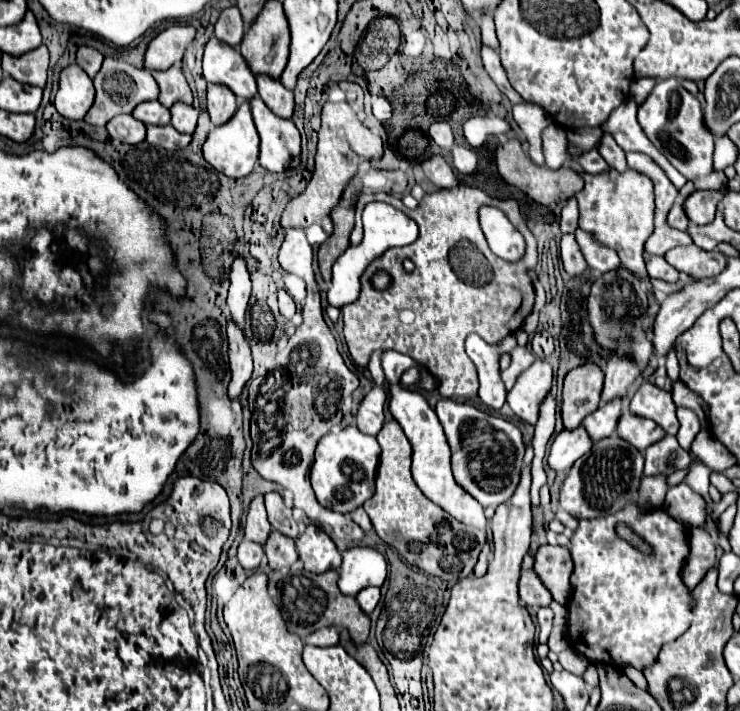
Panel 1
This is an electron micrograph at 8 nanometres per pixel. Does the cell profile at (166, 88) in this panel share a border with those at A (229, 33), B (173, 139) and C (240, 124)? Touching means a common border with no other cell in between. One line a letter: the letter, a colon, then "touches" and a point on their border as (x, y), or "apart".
A: apart
B: apart
C: apart

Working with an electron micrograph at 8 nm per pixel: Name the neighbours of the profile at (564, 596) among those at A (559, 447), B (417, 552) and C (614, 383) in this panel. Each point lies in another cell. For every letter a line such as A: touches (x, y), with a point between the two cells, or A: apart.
A: apart
B: apart
C: apart

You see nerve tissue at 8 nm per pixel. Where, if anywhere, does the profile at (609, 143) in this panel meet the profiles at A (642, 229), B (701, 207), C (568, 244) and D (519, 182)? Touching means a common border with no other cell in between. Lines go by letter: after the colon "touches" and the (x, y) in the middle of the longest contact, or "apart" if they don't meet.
A: touches (617, 169)
B: apart
C: apart
D: apart

